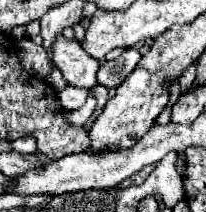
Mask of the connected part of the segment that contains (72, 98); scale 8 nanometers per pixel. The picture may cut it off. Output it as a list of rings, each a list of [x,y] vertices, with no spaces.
[[[65,87],[61,93],[59,93],[59,101],[63,103],[63,107],[67,111],[73,111],[73,109],[79,109],[83,107],[85,99],[89,95],[89,89],[77,89],[77,87]]]

